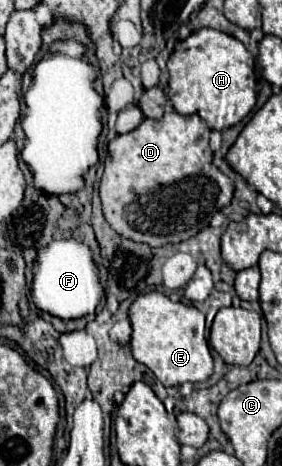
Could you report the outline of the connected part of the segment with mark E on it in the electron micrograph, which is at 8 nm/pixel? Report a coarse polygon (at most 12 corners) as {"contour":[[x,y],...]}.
{"contour":[[133,301],[129,343],[165,387],[211,377],[205,315]]}

